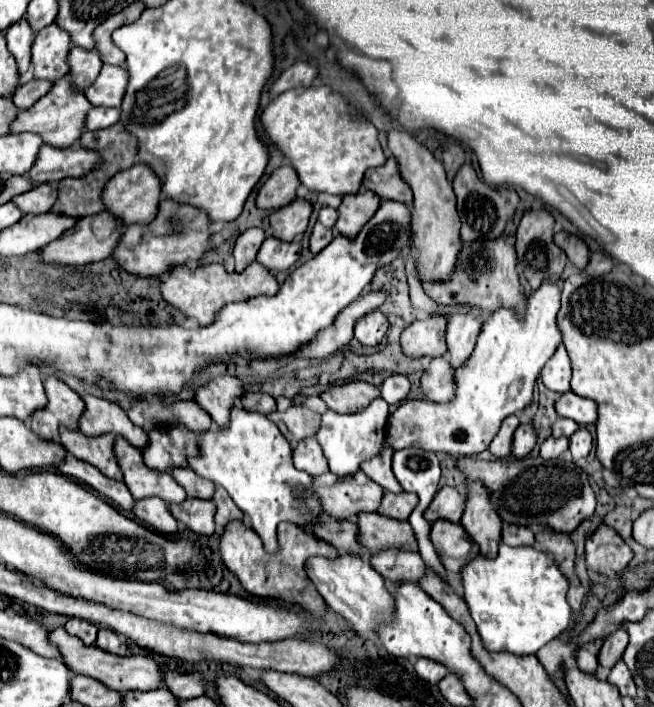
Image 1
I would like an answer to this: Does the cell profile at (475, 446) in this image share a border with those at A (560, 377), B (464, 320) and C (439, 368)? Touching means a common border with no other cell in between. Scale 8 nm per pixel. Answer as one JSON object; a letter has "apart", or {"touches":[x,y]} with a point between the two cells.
{"A":{"touches":[547,361]},"B":{"touches":[472,350]},"C":{"touches":[447,401]}}

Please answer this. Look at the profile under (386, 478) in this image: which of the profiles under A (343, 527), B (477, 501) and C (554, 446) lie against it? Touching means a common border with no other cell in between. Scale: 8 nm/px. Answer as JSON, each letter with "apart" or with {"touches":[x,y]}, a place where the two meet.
{"A":"apart","B":"apart","C":"apart"}

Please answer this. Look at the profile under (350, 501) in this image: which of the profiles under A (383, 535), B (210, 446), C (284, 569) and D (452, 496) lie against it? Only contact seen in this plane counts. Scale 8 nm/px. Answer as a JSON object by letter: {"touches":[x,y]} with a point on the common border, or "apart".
{"A":{"touches":[364,512]},"B":{"touches":[319,496]},"C":"apart","D":"apart"}

